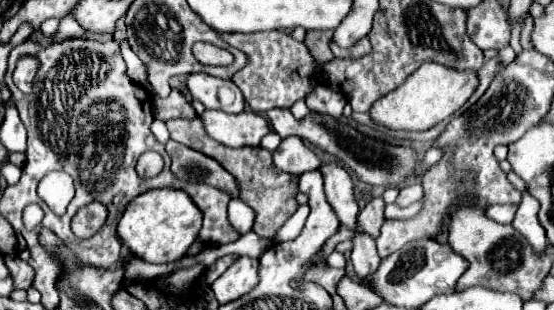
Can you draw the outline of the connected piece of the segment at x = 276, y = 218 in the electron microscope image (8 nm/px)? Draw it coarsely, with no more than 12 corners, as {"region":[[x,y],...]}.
{"region":[[201,118],[169,120],[181,142],[225,164],[255,210],[253,232],[273,240],[299,208],[299,176],[259,146],[229,148]]}

